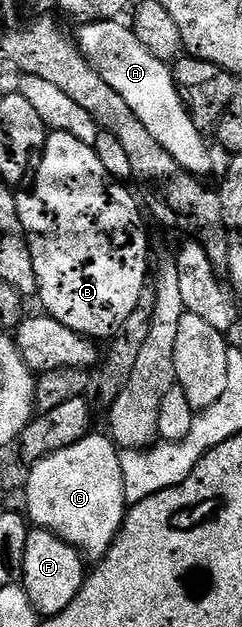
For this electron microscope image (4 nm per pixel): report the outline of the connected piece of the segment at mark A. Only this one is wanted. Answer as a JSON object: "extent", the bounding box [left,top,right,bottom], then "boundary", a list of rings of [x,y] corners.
{"extent":[74,19,212,178],"boundary":[[[114,19],[80,24],[77,27],[77,32],[74,32],[74,39],[80,46],[80,53],[88,59],[95,72],[102,74],[102,78],[106,78],[107,84],[119,96],[126,98],[126,106],[130,106],[130,110],[134,110],[134,114],[138,114],[138,122],[142,122],[142,126],[146,126],[146,130],[150,130],[150,134],[154,134],[154,139],[161,146],[166,146],[166,150],[185,170],[201,178],[207,177],[207,172],[212,168],[212,156],[208,153],[207,142],[204,141],[207,139],[205,133],[200,132],[198,126],[194,126],[194,122],[190,118],[176,89],[171,67],[165,61],[154,58],[154,54],[150,54],[150,50],[136,37],[136,33],[127,23],[120,23],[119,19]]]}

